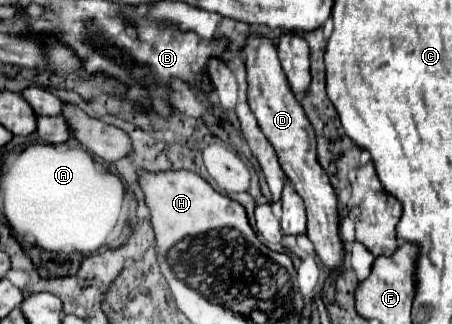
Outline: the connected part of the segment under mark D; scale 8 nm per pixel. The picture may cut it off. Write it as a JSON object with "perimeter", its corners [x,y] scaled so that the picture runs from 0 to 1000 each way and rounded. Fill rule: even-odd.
{"perimeter":[[[573,108],[551,114],[546,145],[546,250],[551,250],[551,330],[560,355],[573,373],[577,404],[613,466],[617,503],[635,546],[644,552],[644,571],[662,596],[662,608],[675,620],[679,639],[679,731],[697,762],[701,793],[728,836],[746,836],[759,824],[763,799],[763,762],[750,731],[750,657],[746,657],[746,602],[732,577],[728,546],[710,522],[701,497],[701,435],[692,392],[684,386],[684,367],[675,361],[675,343],[666,336],[666,318],[648,287],[639,281],[639,250],[631,250],[631,225],[622,225],[622,201],[613,188],[613,151],[608,139]]]}

